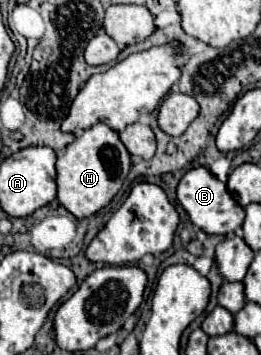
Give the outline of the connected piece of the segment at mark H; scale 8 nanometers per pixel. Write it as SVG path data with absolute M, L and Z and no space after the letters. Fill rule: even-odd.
M97 123L83 133L65 149L57 159L57 197L63 207L67 207L77 219L85 219L99 209L103 209L115 193L121 189L127 173L131 169L131 155L121 143L119 133L105 123Z

